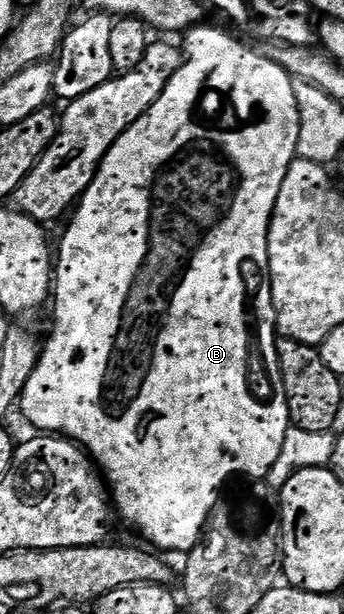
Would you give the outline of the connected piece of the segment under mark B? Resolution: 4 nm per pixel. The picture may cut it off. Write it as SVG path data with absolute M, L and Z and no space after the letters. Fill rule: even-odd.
M199 24L185 35L184 50L188 57L176 76L168 80L156 104L152 104L152 108L148 108L148 112L140 116L140 120L136 120L136 124L132 124L132 128L128 128L116 144L112 144L98 165L92 184L82 193L65 223L66 231L62 234L58 250L56 246L56 265L52 270L54 331L47 342L45 339L42 355L20 399L20 411L38 429L35 431L77 442L97 463L105 485L112 491L112 506L117 517L119 514L128 525L135 526L151 542L147 543L159 551L193 550L202 538L206 521L220 501L218 493L222 485L233 474L258 478L254 480L265 479L272 464L280 460L284 436L288 436L292 428L278 363L278 343L273 337L270 339L270 330L272 334L275 325L268 232L272 212L276 208L276 196L280 196L280 184L284 184L284 176L288 176L288 168L298 153L300 112L294 91L295 79L265 53L258 51L257 54L228 31L206 25ZM253 358L258 358L258 378L262 381L259 386L257 376L250 374Z

